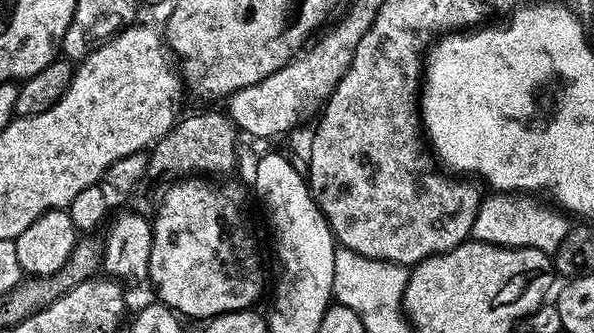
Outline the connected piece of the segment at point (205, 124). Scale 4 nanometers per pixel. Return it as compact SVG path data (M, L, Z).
M199 112L196 116L187 116L176 119L172 128L149 148L147 176L159 176L166 182L174 182L184 178L219 178L222 172L231 172L235 168L235 134L237 128L232 123L231 117L219 112Z

